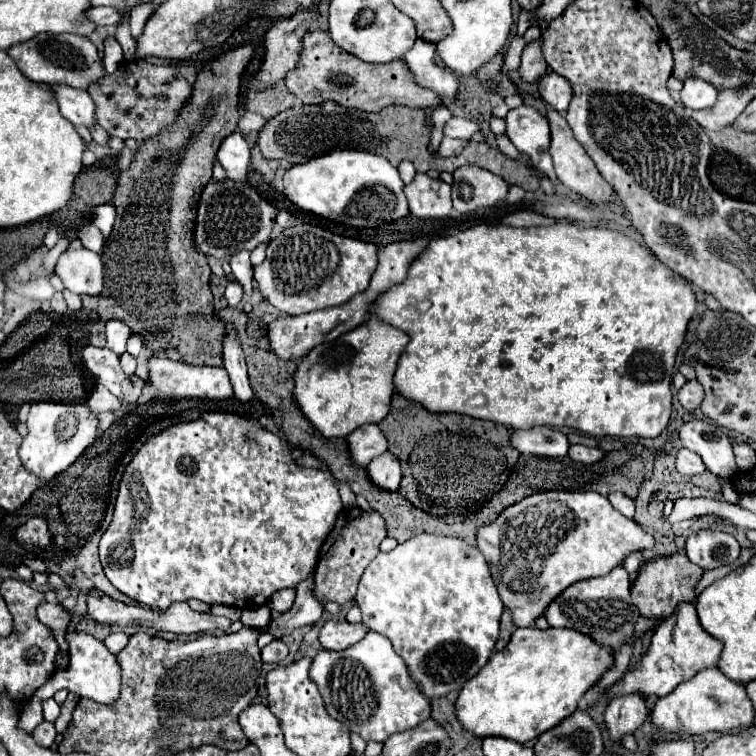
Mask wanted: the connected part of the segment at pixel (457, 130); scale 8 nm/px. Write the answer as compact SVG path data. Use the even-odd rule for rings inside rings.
M452 117L446 125L444 125L444 135L454 137L454 139L472 139L474 133L478 133L480 127L476 121L464 119L464 117Z

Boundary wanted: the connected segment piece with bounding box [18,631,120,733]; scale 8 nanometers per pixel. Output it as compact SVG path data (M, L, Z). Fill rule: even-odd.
M70 631L66 635L66 639L68 639L68 645L70 645L70 665L68 665L66 671L56 673L54 677L50 677L50 681L46 681L42 687L38 687L30 701L24 705L24 711L22 711L18 726L19 729L26 733L31 733L44 720L42 701L50 699L60 689L68 689L70 693L76 693L80 697L98 701L102 705L114 703L118 699L118 695L120 695L120 669L118 669L120 665L116 661L116 655L112 655L102 641L98 641L96 637L92 637L88 633Z

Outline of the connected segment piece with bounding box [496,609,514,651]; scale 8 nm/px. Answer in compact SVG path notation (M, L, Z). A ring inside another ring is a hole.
M504 609L502 617L500 617L500 637L498 637L498 643L496 643L496 649L498 649L498 651L502 651L502 649L504 649L504 645L508 645L512 631L514 631L514 625L512 625L510 611L508 611L508 609Z

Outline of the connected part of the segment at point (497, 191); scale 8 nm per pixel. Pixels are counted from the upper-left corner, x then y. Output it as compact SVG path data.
M466 165L458 167L454 171L454 183L452 183L452 203L454 211L464 215L478 209L488 209L500 201L506 199L510 185L480 167Z

